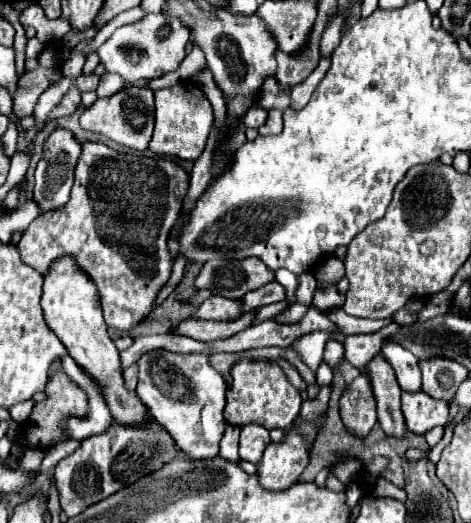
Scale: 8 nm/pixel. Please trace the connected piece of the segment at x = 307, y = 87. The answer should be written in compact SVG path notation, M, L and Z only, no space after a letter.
M321 57L319 67L315 67L313 75L311 75L309 79L305 79L303 83L299 83L299 85L291 91L291 103L289 103L291 109L303 109L303 107L309 103L311 93L315 91L315 87L319 85L319 81L321 81L323 75L327 73L327 69L329 69L329 57Z

